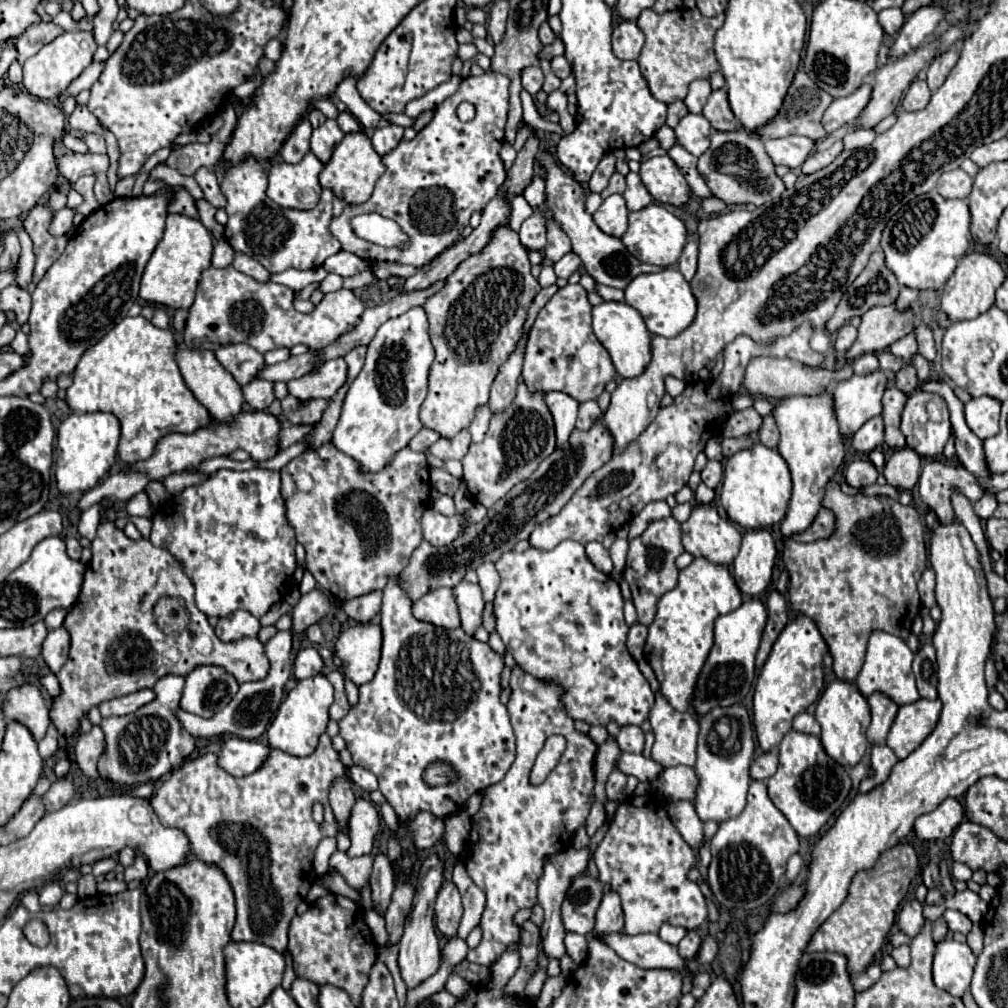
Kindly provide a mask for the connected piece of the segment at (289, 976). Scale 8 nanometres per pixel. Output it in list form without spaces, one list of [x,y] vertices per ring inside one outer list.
[[[288,949],[284,951],[284,959],[286,959],[286,971],[284,971],[282,987],[284,987],[286,991],[290,991],[290,985],[292,985],[292,981],[296,979],[296,973],[294,973],[294,969],[292,969],[292,959],[290,959],[290,951],[288,951]]]

